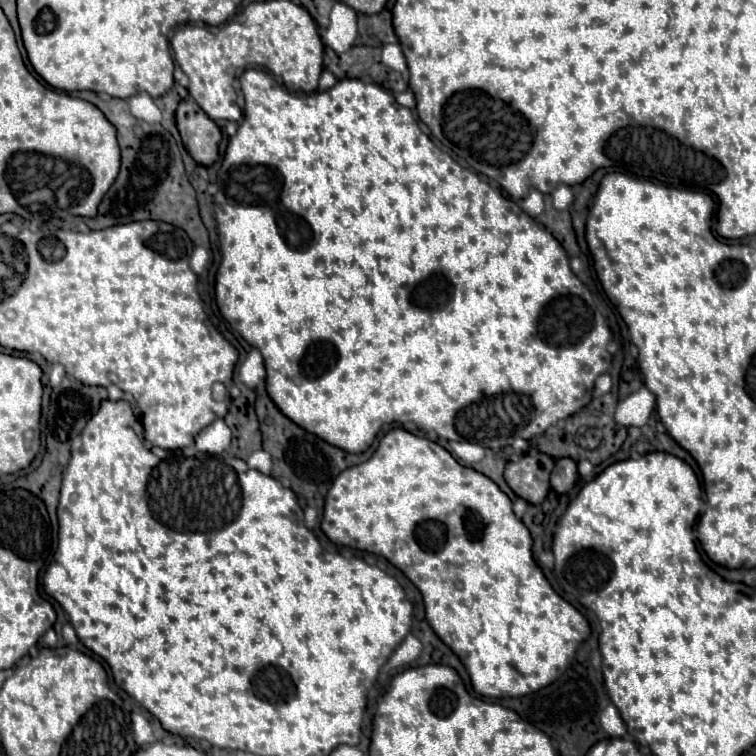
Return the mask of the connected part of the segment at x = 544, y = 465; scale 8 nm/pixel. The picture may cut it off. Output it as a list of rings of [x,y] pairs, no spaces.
[[[541,452],[521,456],[517,462],[509,462],[505,468],[505,482],[509,488],[529,504],[541,504],[549,492],[549,474],[553,470],[553,458]]]

